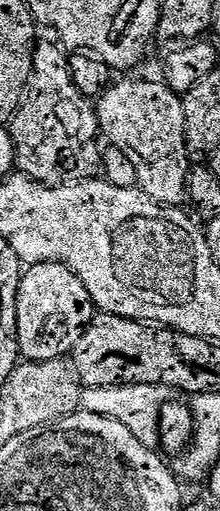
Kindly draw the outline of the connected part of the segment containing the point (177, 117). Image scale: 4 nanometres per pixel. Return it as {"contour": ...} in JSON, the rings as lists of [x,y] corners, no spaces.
{"contour":[[[158,79],[117,80],[99,96],[95,108],[101,134],[133,162],[138,172],[139,190],[163,207],[183,208],[192,171],[183,98]]]}

